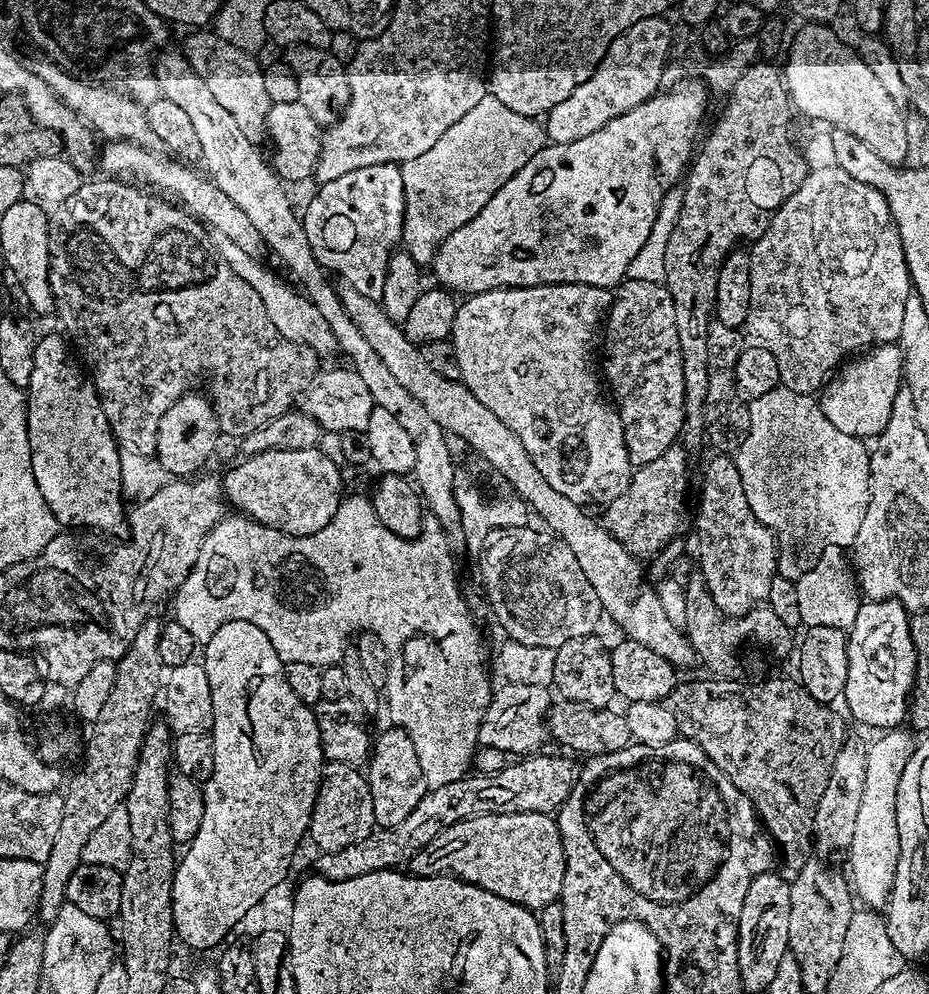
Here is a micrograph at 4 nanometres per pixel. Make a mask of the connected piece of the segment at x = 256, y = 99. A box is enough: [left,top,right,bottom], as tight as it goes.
[182,30,270,141]

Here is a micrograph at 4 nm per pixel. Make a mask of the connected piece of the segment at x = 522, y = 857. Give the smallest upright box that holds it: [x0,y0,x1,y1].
[406,812,566,910]

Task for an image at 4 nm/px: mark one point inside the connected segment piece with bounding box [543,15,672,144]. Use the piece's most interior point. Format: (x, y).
(635, 64)

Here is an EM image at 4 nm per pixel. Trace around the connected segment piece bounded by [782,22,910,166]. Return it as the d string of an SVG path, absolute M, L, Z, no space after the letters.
M808 22L792 40L788 61L782 64L785 90L791 107L812 120L821 120L821 125L841 128L846 134L854 134L866 142L878 158L887 164L903 165L910 156L908 124L904 121L901 105L890 98L890 93L878 82L870 66L860 60L855 47L847 48L824 22Z

